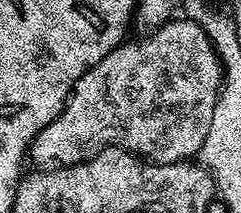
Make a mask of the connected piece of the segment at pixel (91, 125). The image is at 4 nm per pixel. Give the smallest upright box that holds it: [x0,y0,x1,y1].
[30,16,222,168]

